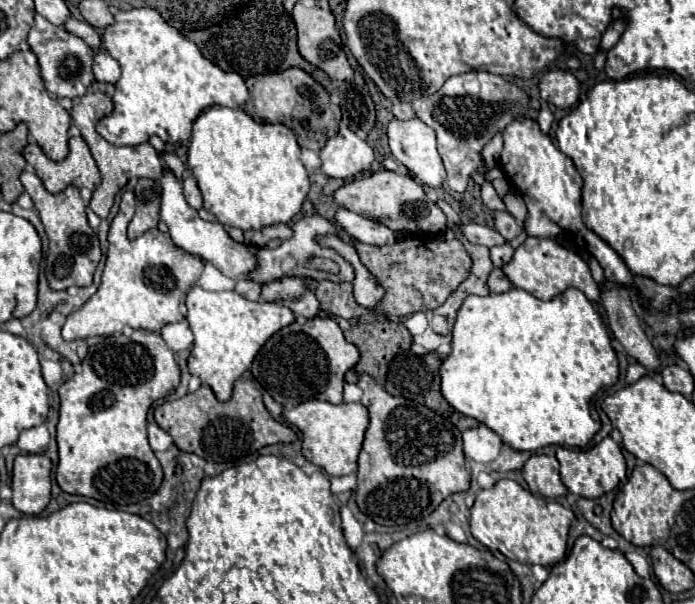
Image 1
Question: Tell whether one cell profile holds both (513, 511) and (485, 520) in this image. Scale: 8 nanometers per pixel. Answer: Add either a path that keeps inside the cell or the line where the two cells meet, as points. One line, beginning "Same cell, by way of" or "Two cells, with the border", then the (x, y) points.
Same cell, by way of (488, 512)

